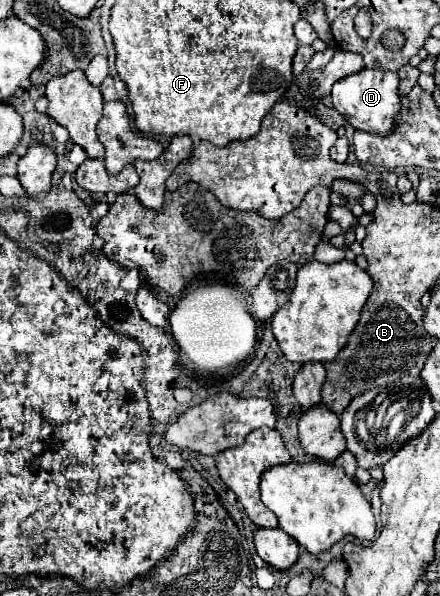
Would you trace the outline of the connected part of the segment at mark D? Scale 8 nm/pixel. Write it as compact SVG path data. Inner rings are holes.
M363 69L359 73L347 75L333 85L331 99L333 107L355 127L367 133L389 135L393 131L393 115L399 111L399 77L393 71Z

